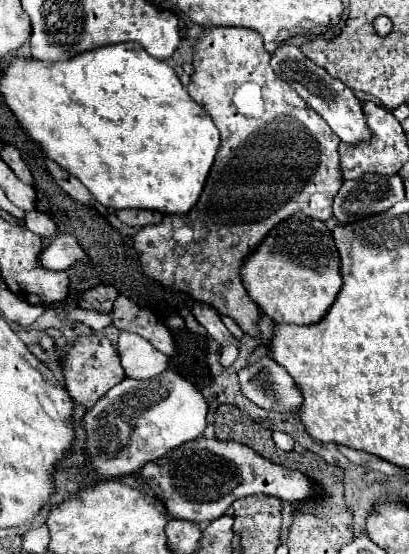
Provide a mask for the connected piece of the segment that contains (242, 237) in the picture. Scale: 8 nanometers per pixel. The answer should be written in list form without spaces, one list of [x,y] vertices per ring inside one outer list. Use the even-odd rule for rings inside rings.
[[[206,28],[204,30],[204,34],[198,38],[198,42],[196,42],[196,46],[194,46],[194,58],[192,58],[192,66],[194,66],[194,72],[192,72],[192,76],[190,76],[190,86],[188,86],[188,94],[210,114],[210,118],[214,120],[214,124],[218,126],[218,130],[220,130],[220,140],[222,140],[222,144],[220,144],[220,150],[218,150],[218,154],[216,154],[216,160],[214,160],[214,166],[212,166],[212,174],[208,174],[208,180],[206,180],[206,190],[202,190],[202,194],[200,194],[200,202],[186,214],[186,220],[182,220],[182,216],[172,216],[172,214],[166,214],[164,216],[164,220],[160,222],[160,224],[152,224],[152,226],[144,226],[136,236],[134,236],[134,250],[140,254],[140,262],[142,262],[142,270],[144,270],[144,274],[148,274],[152,280],[158,280],[160,284],[164,284],[164,286],[170,286],[170,288],[178,288],[178,290],[184,290],[184,292],[188,292],[194,300],[200,300],[200,302],[206,302],[206,304],[210,304],[210,306],[214,306],[220,314],[224,314],[224,316],[230,316],[232,320],[236,320],[238,322],[238,326],[246,332],[246,334],[250,334],[250,336],[256,336],[256,322],[258,322],[258,306],[250,300],[250,296],[246,294],[246,290],[244,290],[244,286],[242,286],[242,280],[240,280],[240,272],[238,272],[238,268],[240,268],[240,264],[242,264],[242,260],[258,246],[258,242],[280,222],[280,220],[284,220],[284,218],[288,218],[288,216],[292,216],[292,214],[296,214],[296,212],[300,212],[300,214],[306,214],[306,216],[310,216],[310,218],[318,218],[318,220],[330,220],[332,218],[332,208],[330,208],[330,204],[332,204],[332,200],[334,200],[334,196],[338,194],[338,190],[340,190],[340,186],[342,186],[342,174],[340,174],[340,156],[338,156],[338,144],[340,144],[340,140],[338,140],[338,136],[334,136],[334,132],[330,132],[330,126],[296,94],[296,90],[288,84],[288,82],[284,82],[284,80],[280,80],[274,72],[272,72],[272,68],[270,68],[270,64],[268,64],[268,58],[270,54],[266,52],[266,48],[264,48],[264,42],[262,42],[262,38],[258,36],[258,32],[254,32],[254,30],[248,30],[248,28]],[[182,226],[190,226],[192,230],[194,230],[194,240],[188,244],[188,246],[180,246],[176,240],[174,240],[174,232],[178,230],[178,228],[182,228]]]

